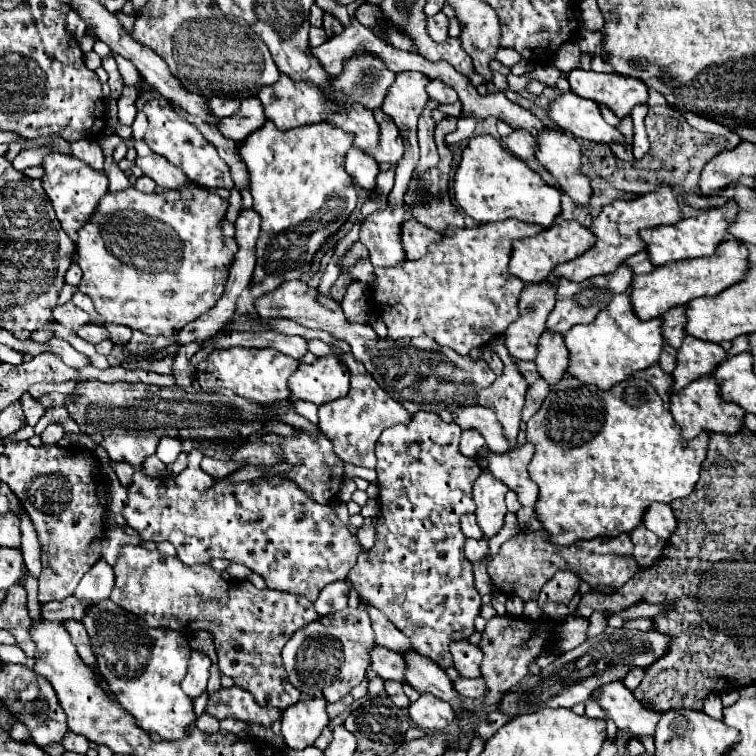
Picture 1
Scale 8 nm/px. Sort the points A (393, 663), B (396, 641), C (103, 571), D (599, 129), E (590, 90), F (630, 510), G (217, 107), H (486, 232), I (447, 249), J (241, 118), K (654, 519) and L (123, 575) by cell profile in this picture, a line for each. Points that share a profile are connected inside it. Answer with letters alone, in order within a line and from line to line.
A
B
C
D
E
F
G
H I
J
K
L

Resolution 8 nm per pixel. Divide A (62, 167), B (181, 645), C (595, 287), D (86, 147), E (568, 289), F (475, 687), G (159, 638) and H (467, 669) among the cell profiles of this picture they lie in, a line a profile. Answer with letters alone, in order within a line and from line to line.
A
B G
C E
D
F
H

